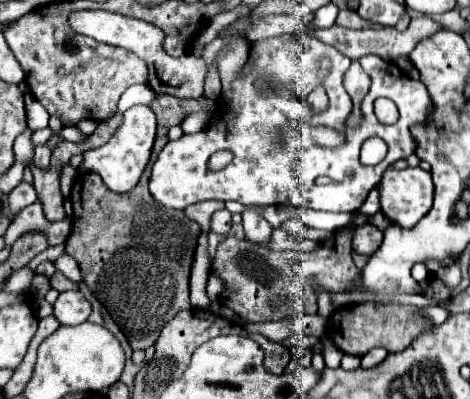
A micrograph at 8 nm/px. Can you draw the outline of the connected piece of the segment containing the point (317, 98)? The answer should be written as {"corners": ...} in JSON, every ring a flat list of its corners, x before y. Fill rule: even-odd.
{"corners":[[319,86,316,90,311,92,306,100,308,100,308,103,310,104,310,107,315,112,322,112,328,108,328,97,326,95,326,92,322,86]]}

